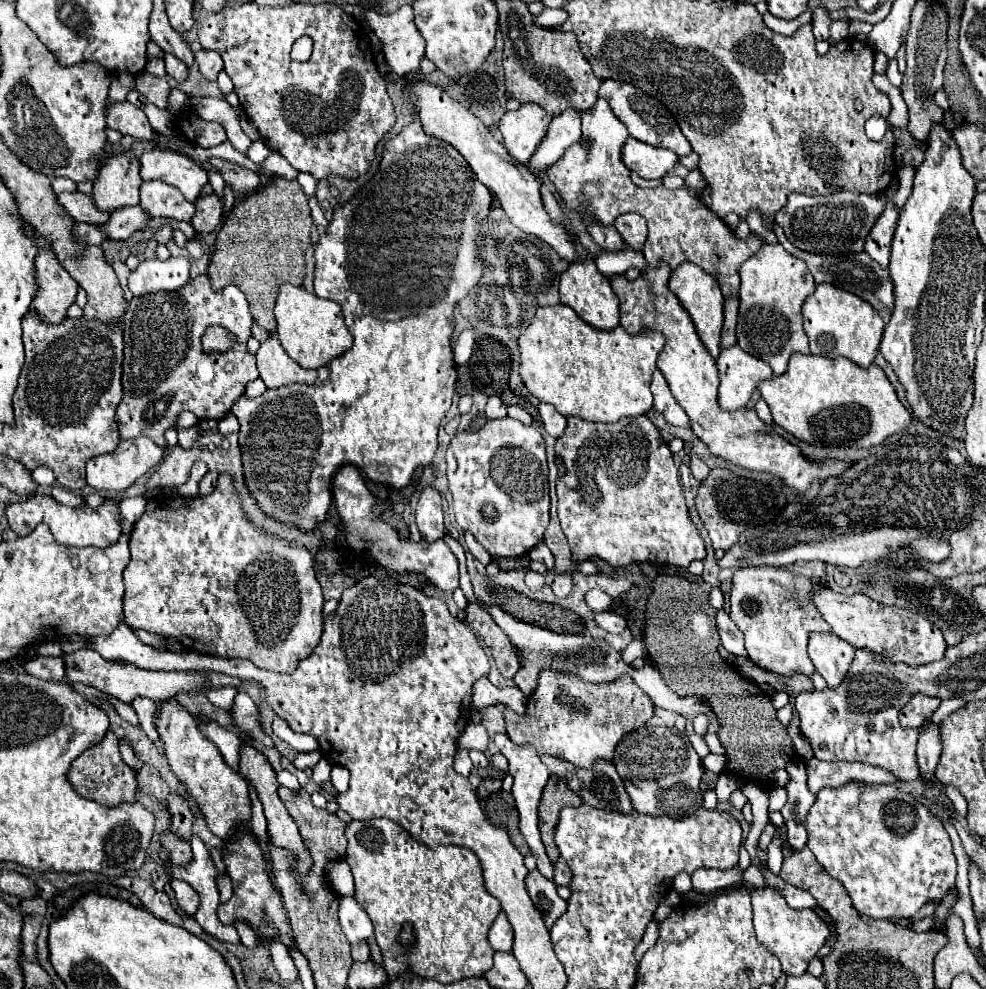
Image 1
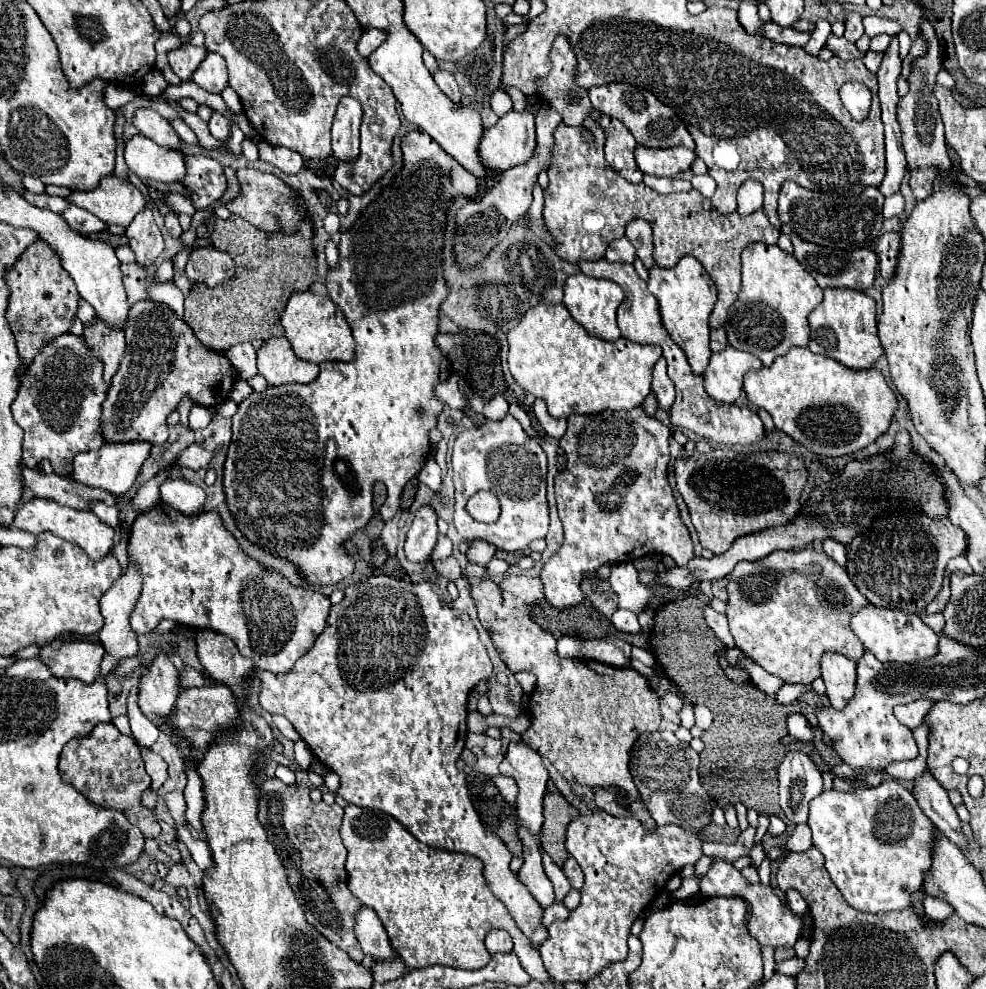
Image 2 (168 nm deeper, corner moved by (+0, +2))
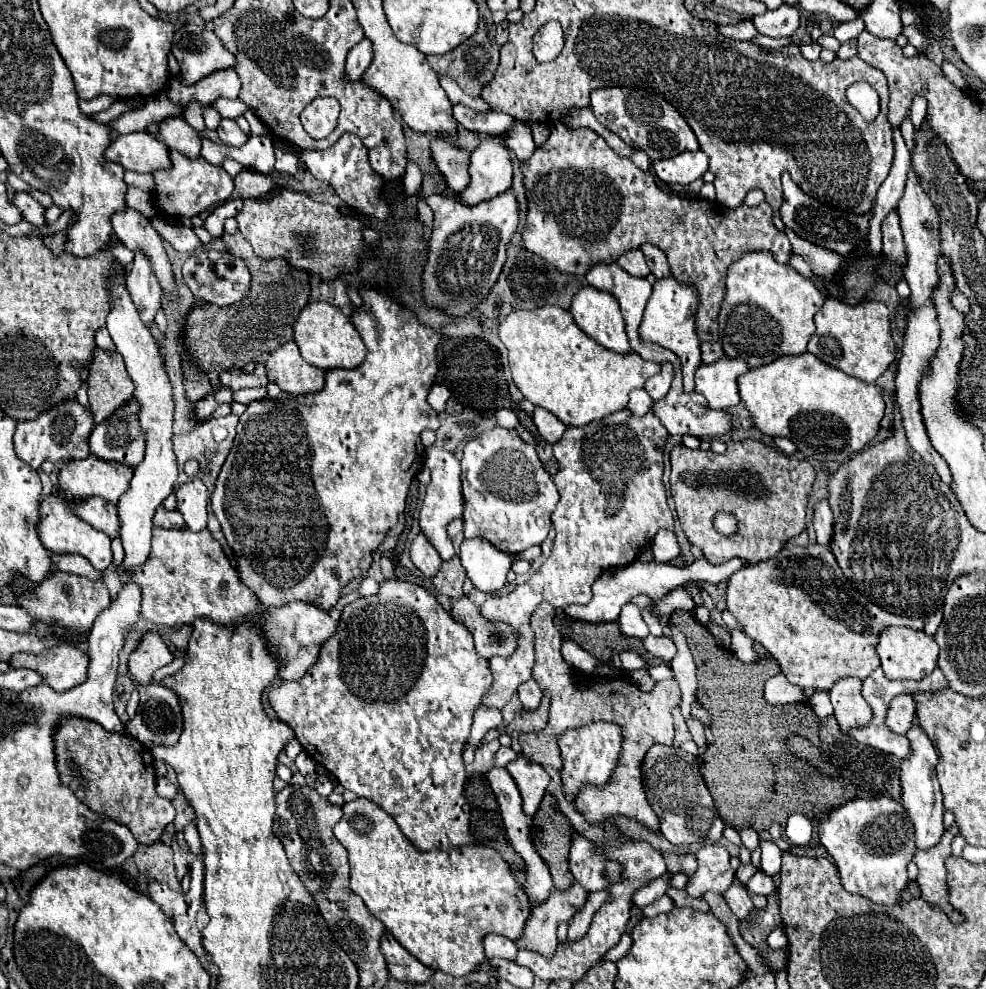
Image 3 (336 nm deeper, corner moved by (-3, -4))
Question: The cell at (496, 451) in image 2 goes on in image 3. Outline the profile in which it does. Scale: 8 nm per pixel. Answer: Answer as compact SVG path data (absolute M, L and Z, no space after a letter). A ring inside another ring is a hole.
M494 427L468 441L462 455L462 495L464 495L464 537L484 537L504 553L516 555L532 545L540 545L550 531L550 515L558 503L558 489L544 471L538 453L524 443L514 429Z

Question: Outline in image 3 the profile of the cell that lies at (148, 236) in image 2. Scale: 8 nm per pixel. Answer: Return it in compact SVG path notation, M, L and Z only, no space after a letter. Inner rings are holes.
M140 253L134 255L132 269L126 275L126 289L138 309L140 321L146 327L152 327L158 309L162 309L162 293L152 267L148 265L148 259L140 257Z

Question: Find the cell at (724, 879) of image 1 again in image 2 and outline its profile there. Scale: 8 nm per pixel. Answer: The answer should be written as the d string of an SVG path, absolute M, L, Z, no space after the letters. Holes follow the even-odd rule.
M691 875L687 879L683 879L683 885L673 893L675 899L687 899L687 897L693 897L697 895L701 889L699 889L699 881L701 877L699 875Z

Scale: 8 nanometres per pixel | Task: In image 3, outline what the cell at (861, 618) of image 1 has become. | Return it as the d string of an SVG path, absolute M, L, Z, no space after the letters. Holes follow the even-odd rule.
M900 627L900 629L886 629L880 635L878 647L876 647L880 661L882 661L882 669L884 675L888 679L914 679L920 681L926 675L930 675L936 667L936 659L938 659L938 645L934 641L934 637L926 635L924 631L916 631L916 629L908 629L908 627Z

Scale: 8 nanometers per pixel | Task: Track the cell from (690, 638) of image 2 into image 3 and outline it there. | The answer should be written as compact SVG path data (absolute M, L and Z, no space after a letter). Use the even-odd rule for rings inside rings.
M674 611L672 621L688 637L698 675L698 701L714 719L714 745L698 755L698 765L726 825L764 831L772 823L784 827L786 819L796 811L812 817L812 821L822 821L830 809L854 799L850 795L854 789L846 779L824 775L806 759L806 755L820 751L820 719L812 707L808 703L766 703L762 689L766 679L780 671L778 661L768 657L760 665L744 665L736 661L732 651L718 647L710 631L690 611Z

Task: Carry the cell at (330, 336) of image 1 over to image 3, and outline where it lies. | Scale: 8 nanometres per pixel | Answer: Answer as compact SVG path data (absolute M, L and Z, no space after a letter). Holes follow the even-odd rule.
M326 301L308 303L302 309L302 313L294 325L294 341L300 347L300 353L304 355L304 359L324 371L332 369L332 367L334 369L336 367L354 369L364 361L364 357L368 353L360 333L352 325L352 319L348 315L344 315L338 307L334 307Z

